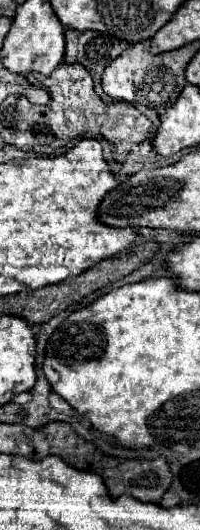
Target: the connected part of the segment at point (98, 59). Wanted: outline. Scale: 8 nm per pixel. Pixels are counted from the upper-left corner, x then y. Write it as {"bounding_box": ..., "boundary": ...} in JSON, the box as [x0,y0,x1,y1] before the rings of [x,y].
{"bounding_box":[64,29,130,103],"boundary":[[[66,29],[66,53],[64,53],[64,61],[66,63],[80,63],[88,69],[88,73],[94,79],[94,89],[98,93],[98,97],[106,103],[110,103],[110,95],[104,93],[100,77],[104,67],[116,59],[122,51],[126,51],[130,47],[130,43],[118,39],[118,37],[110,37],[110,35],[102,35],[98,31],[74,31],[74,29]]]}

